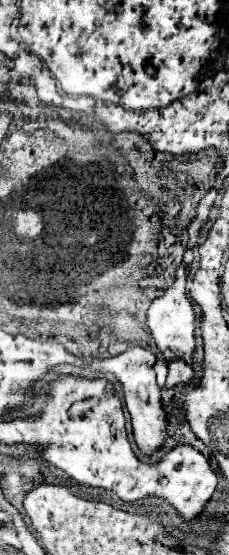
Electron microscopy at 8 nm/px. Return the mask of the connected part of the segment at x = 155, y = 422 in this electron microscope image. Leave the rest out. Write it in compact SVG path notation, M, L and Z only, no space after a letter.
M133 346L119 356L95 360L97 366L103 366L103 372L115 374L115 378L121 382L123 394L125 394L125 406L131 414L135 442L143 450L143 454L147 454L147 456L151 456L167 438L165 412L163 412L163 404L161 404L161 390L155 382L155 362L157 362L155 354L147 348L141 348L141 346Z

